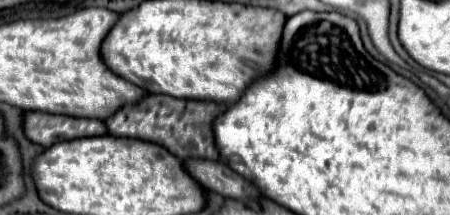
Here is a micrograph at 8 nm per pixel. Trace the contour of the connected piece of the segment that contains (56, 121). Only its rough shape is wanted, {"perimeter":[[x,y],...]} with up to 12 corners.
{"perimeter":[[25,113],[25,135],[43,147],[105,135],[99,119]]}

